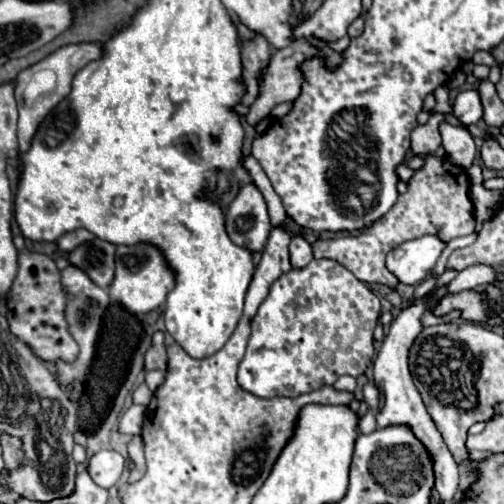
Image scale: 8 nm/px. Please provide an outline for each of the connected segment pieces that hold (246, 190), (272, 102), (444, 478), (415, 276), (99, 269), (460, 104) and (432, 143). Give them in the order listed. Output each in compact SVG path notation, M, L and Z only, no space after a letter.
M254 184L242 186L224 214L226 232L232 242L250 252L262 252L266 248L272 224L268 220L266 202Z
M296 38L290 46L286 46L284 50L276 50L268 62L268 70L264 70L264 74L260 74L260 94L256 98L256 102L252 102L246 122L256 126L262 118L266 118L270 114L270 110L280 104L280 102L292 102L298 94L300 94L300 84L302 84L302 74L298 72L298 64L304 58L316 56L316 54L324 54L328 60L328 66L334 68L336 64L340 64L340 54L330 50L324 42L320 40L308 40L308 38Z
M440 286L432 294L416 298L406 308L402 308L400 314L392 320L392 326L390 326L390 330L382 342L382 348L374 360L374 384L378 386L380 396L382 396L382 406L380 406L380 414L376 414L376 424L378 426L408 426L416 434L416 438L420 438L422 446L428 450L428 454L432 458L436 490L438 490L438 496L442 502L452 500L458 492L458 466L456 466L456 460L452 458L452 452L448 450L448 446L444 446L444 438L436 430L436 424L432 422L432 418L422 402L422 396L412 382L412 376L408 370L408 350L410 350L414 338L422 332L422 316L432 306L436 306L446 292L448 292L448 286Z
M436 236L408 240L388 252L386 268L398 278L400 284L420 284L432 272L444 246L446 244Z
M96 238L72 250L68 254L68 260L70 264L82 268L98 286L108 288L116 272L114 256L116 256L116 246L112 246L112 242L104 242Z
M464 90L456 96L454 104L454 116L464 124L476 124L482 118L482 104L480 104L480 96L476 90Z
M432 114L430 120L412 132L412 150L414 154L434 154L442 144L440 124L444 122L444 114Z

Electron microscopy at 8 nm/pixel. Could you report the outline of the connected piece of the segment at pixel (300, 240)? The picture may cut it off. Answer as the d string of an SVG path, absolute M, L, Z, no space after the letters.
M294 236L292 242L290 242L290 262L294 268L300 268L300 266L306 266L310 260L314 258L312 254L312 244L302 236Z

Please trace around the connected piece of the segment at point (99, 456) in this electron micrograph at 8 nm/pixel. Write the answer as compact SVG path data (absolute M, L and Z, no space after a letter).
M102 450L88 460L88 474L98 486L112 488L120 480L124 466L126 466L124 456L120 456L114 450Z

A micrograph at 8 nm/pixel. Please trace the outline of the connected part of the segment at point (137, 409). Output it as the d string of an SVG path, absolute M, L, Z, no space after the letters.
M134 406L134 410L128 410L124 414L124 424L120 422L120 432L122 434L142 434L144 414L146 414L146 406Z

